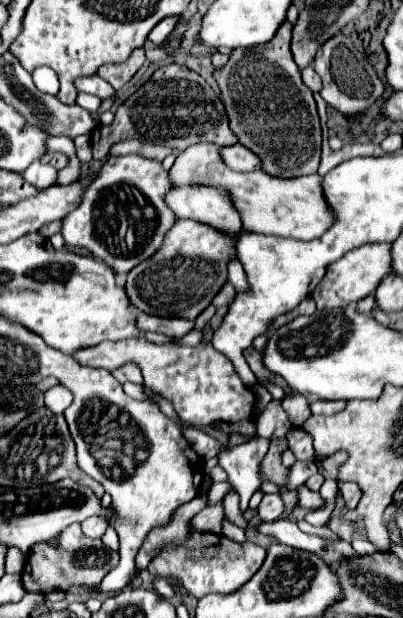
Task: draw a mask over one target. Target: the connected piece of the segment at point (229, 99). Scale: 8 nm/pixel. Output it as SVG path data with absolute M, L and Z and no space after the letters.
M285 22L275 38L263 46L233 50L227 64L223 68L217 68L213 72L213 78L219 84L221 98L229 116L231 132L239 138L239 142L253 150L261 160L261 170L275 176L275 178L297 178L305 174L317 172L319 158L321 158L321 128L319 128L319 116L315 108L315 100L311 90L303 84L301 72L297 64L293 62L293 54L289 50L291 42L291 30L293 26Z

